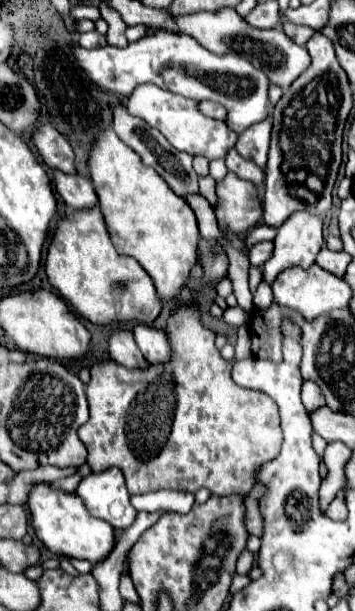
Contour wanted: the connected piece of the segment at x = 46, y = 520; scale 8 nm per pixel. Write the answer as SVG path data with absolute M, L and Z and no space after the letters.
M37 482L29 490L27 508L31 510L31 524L37 540L43 542L45 548L57 556L85 558L89 562L99 562L111 552L115 544L113 526L109 526L99 518L93 518L83 506L83 500L73 492L53 488L47 482Z

